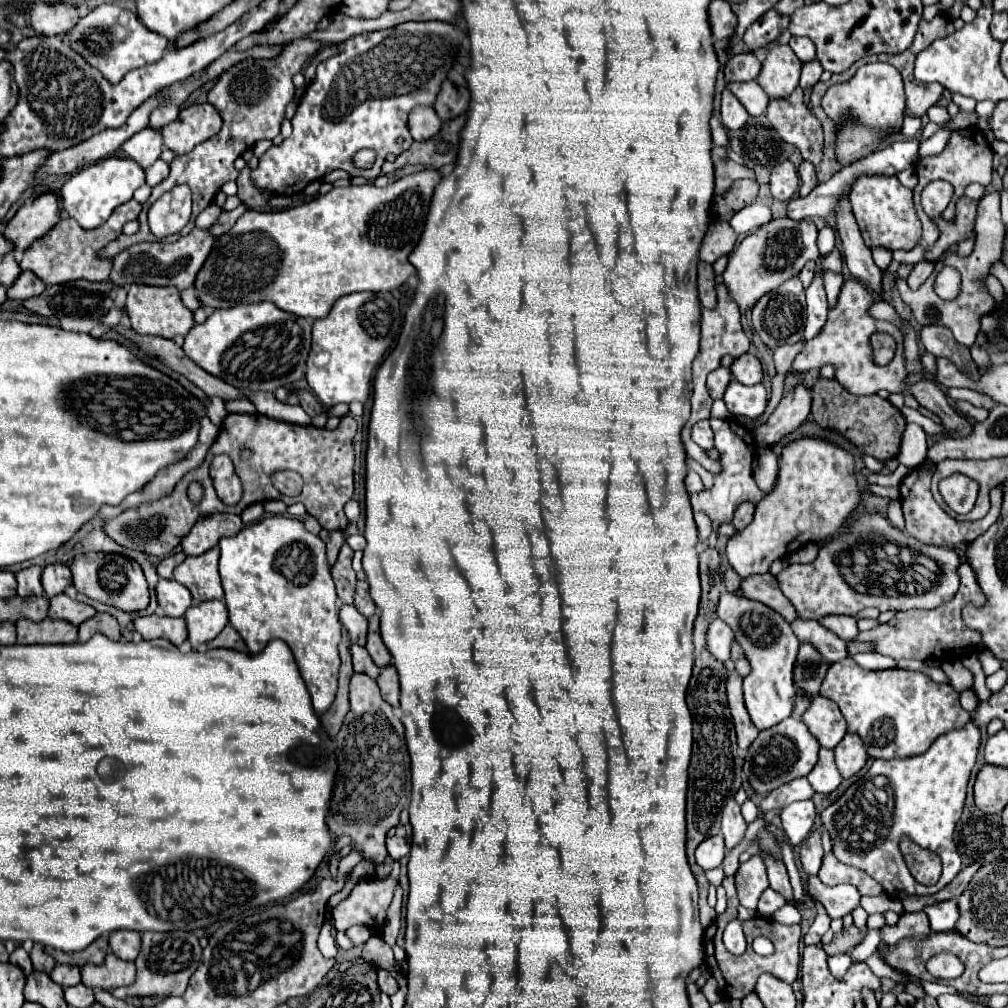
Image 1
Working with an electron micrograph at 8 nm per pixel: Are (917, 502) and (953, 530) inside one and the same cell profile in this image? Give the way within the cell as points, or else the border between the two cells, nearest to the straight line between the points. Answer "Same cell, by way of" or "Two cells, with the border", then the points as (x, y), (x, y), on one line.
Same cell, by way of (936, 521)

